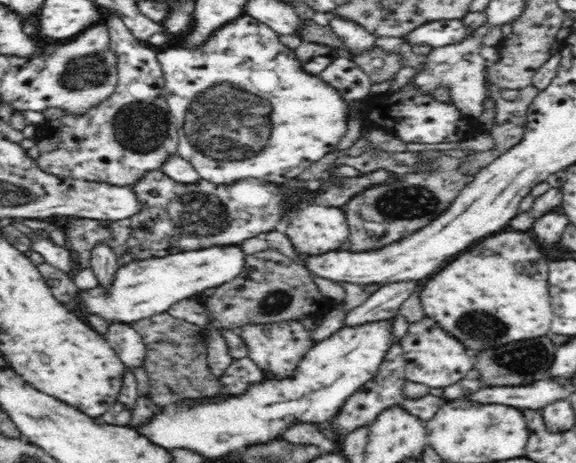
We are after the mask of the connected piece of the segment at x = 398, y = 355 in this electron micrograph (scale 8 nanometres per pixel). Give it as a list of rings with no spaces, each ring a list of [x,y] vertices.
[[[393,342],[385,352],[385,359],[383,359],[378,372],[368,382],[365,382],[363,386],[357,389],[353,395],[350,395],[337,412],[337,417],[333,417],[333,431],[338,433],[338,435],[346,436],[347,433],[355,431],[357,427],[371,425],[381,411],[385,411],[387,407],[393,407],[393,405],[405,409],[405,411],[408,411],[411,415],[418,417],[424,422],[429,421],[437,413],[437,409],[447,403],[447,399],[443,399],[441,396],[433,397],[433,399],[431,397],[417,398],[416,400],[407,398],[403,394],[403,385],[408,380],[405,378],[405,367],[406,362],[403,348],[400,342]]]

